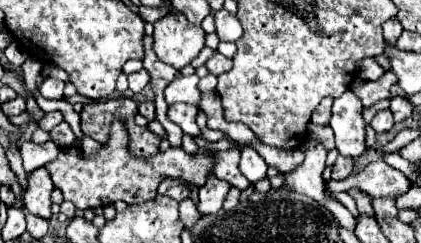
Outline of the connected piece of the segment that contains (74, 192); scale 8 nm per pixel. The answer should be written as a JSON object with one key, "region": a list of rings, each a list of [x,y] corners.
{"region":[[[114,120],[110,126],[110,138],[108,142],[96,152],[86,156],[82,148],[60,148],[60,154],[56,160],[46,164],[46,170],[50,172],[50,178],[54,186],[64,194],[64,200],[70,200],[76,208],[102,208],[108,204],[114,204],[118,200],[124,200],[128,206],[142,204],[156,198],[156,190],[164,178],[184,180],[190,186],[202,188],[206,184],[206,178],[212,174],[214,158],[212,150],[202,148],[198,154],[188,154],[180,146],[168,148],[166,152],[158,152],[150,158],[136,158],[128,152],[128,130],[122,120]]]}

